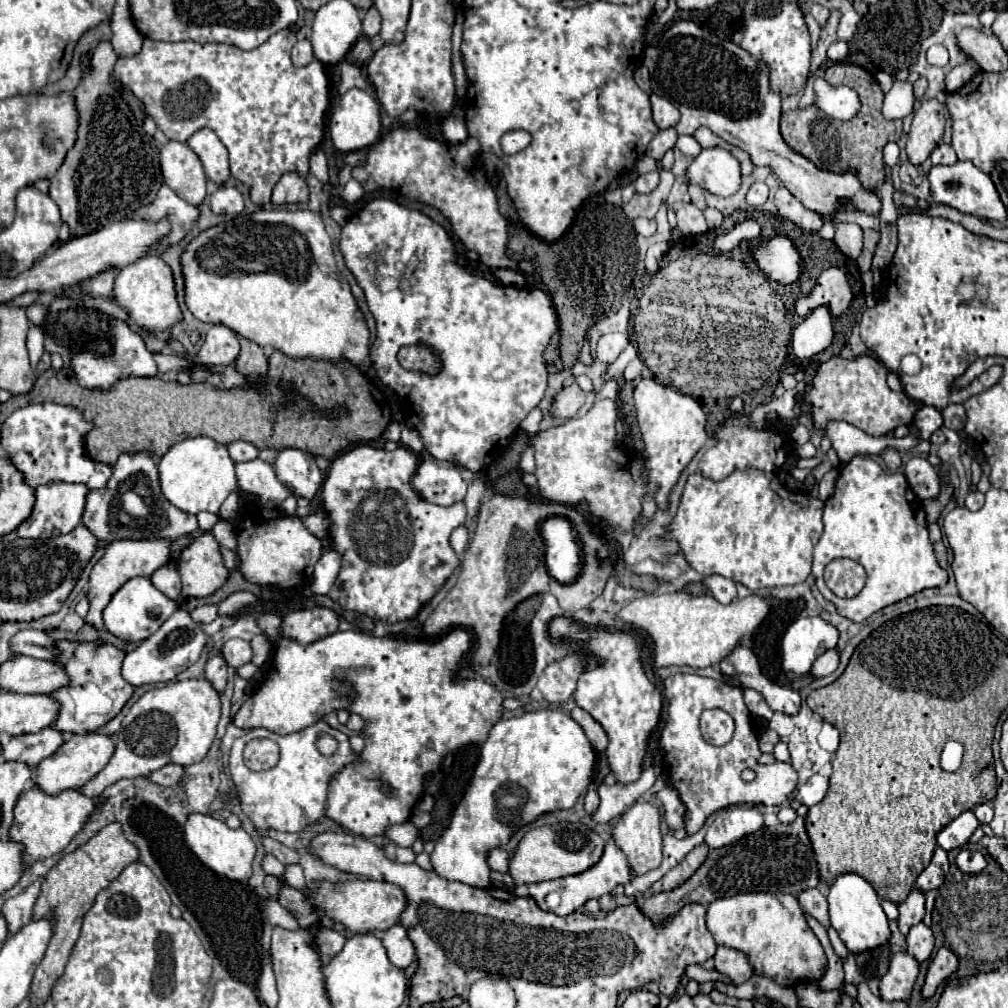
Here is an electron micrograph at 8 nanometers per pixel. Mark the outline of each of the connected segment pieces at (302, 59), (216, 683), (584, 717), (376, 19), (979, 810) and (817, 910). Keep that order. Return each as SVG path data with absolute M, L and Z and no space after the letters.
M308 39L298 41L298 43L294 45L294 49L292 49L292 63L294 63L296 67L304 67L304 65L308 65L312 59L314 59L314 53L312 53L310 41L308 41Z
M216 653L216 655L210 657L208 663L206 663L206 673L204 673L204 677L206 677L206 679L212 683L212 687L214 687L216 691L220 691L220 693L222 693L224 687L226 687L226 677L228 677L226 669L228 669L228 665L226 665L222 653Z
M576 707L570 715L572 715L572 719L584 729L588 741L592 743L592 749L594 749L596 753L602 753L602 751L606 749L606 745L608 745L608 737L606 737L606 733L604 733L604 729L602 729L584 709L580 709L580 707Z
M370 7L364 21L362 21L362 31L368 39L376 37L380 33L380 13L376 11L376 7Z
M982 803L982 805L974 807L972 811L974 811L976 819L980 821L980 825L984 825L984 823L990 823L990 821L992 821L992 817L994 817L994 809L992 809L992 803Z
M804 889L802 893L798 893L796 899L798 899L798 903L800 903L804 913L812 915L824 927L830 927L830 921L828 921L828 903L826 903L826 897L818 889Z

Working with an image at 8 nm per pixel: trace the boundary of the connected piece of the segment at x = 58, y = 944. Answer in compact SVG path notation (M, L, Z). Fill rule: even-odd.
M112 823L100 829L94 837L90 837L84 845L80 845L76 851L64 855L46 875L42 893L36 901L34 907L34 919L46 917L46 915L56 915L56 933L48 943L46 955L40 961L36 973L34 973L34 983L30 991L32 1005L42 1005L42 1001L50 995L56 979L64 973L64 965L68 963L72 945L76 943L80 935L80 927L84 921L84 913L92 907L92 901L96 899L96 893L104 891L120 873L124 867L140 859L140 851L136 845L132 845L124 833L120 833L120 825Z

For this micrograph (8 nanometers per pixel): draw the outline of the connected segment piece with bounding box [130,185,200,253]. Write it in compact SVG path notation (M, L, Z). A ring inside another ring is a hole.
M162 185L162 189L158 191L158 197L154 199L152 205L146 205L142 209L138 209L136 213L132 213L130 217L144 217L144 219L162 219L162 217L170 217L172 223L172 231L170 235L154 249L154 253L162 253L168 245L178 243L186 231L192 227L194 219L198 219L198 207L188 205L186 201L182 201L170 187Z

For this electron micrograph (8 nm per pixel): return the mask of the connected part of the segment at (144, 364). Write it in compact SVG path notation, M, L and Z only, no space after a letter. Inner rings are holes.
M110 319L110 323L112 323L112 335L114 335L114 343L112 343L114 353L98 355L94 351L82 349L80 353L70 355L70 367L74 369L78 383L88 389L94 389L94 387L110 389L116 381L126 379L126 377L158 377L158 367L156 367L154 355L146 349L144 341L134 331L130 331L130 327L124 321Z

